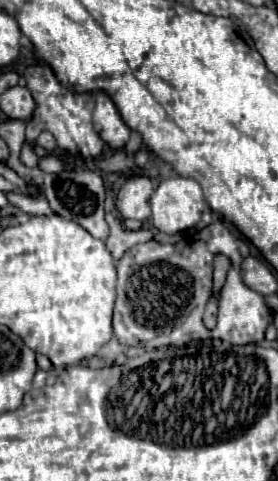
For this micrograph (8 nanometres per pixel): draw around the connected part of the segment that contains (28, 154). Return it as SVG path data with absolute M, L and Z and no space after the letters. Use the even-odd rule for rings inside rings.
M24 141L22 151L20 151L20 161L22 161L26 167L36 167L36 165L38 165L40 157L34 153L34 143Z

